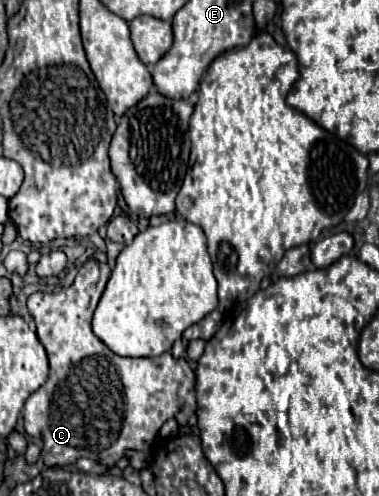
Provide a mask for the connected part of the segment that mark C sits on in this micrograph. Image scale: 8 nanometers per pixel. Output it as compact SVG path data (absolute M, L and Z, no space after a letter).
M87 260L69 288L55 294L33 292L27 298L27 308L37 324L37 336L49 356L49 380L27 398L23 424L25 432L41 444L41 458L47 466L71 466L83 456L105 466L115 466L129 448L147 452L165 420L179 418L183 422L195 414L195 372L185 358L173 358L171 352L155 358L119 358L93 334L91 316L109 274L107 264Z

